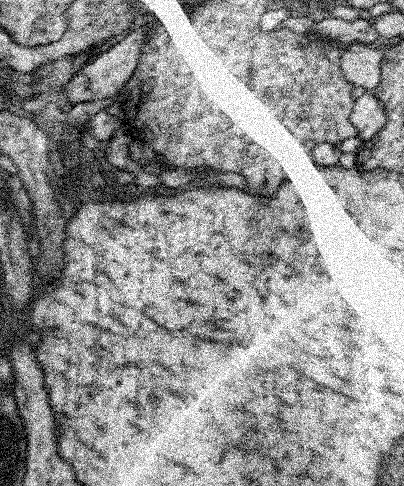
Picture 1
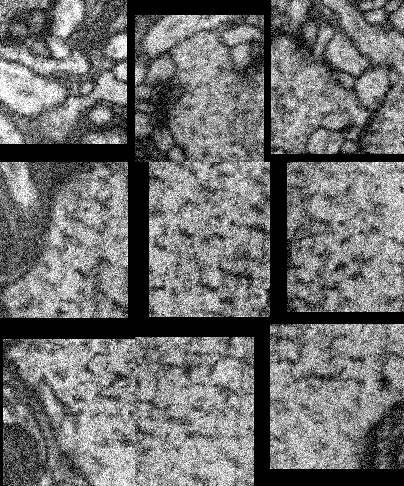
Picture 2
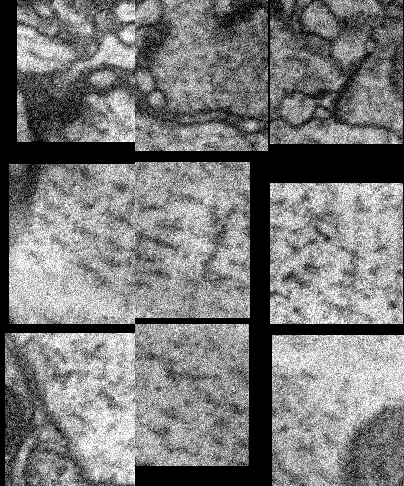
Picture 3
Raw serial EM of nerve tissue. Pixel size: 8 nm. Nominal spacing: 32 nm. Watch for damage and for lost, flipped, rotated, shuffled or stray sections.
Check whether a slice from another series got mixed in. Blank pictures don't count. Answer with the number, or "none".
none

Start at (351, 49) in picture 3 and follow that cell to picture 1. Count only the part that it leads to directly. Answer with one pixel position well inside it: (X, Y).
(369, 116)

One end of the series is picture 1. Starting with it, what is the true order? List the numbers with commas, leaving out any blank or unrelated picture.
1, 2, 3

